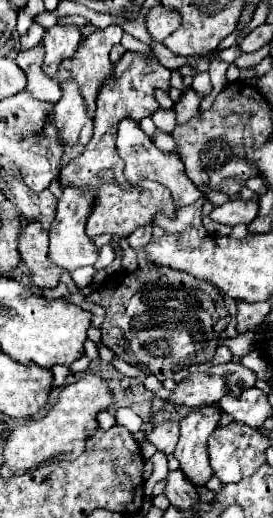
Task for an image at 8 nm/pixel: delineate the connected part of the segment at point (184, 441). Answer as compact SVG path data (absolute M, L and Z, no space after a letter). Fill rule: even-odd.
M205 406L181 420L181 438L175 448L175 458L185 478L195 486L205 486L213 476L207 460L207 436L217 428L219 418L221 414L213 406Z

